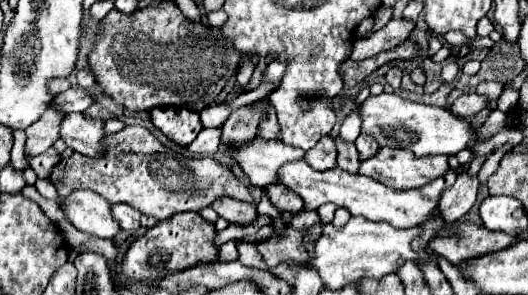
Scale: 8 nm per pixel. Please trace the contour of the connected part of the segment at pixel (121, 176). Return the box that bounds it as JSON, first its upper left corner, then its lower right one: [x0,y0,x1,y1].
[50,125,254,223]

